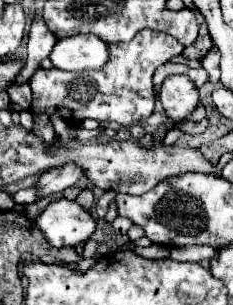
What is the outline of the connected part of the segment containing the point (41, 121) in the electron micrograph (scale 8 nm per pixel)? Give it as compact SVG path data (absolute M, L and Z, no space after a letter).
M143 29L129 43L111 43L109 61L105 67L95 71L65 73L59 69L37 69L29 79L33 91L33 133L41 139L55 141L55 131L47 119L47 113L59 113L65 121L77 123L81 119L94 119L98 122L115 121L121 127L145 121L153 113L155 89L151 83L153 71L171 61L183 51L183 45L167 33Z

